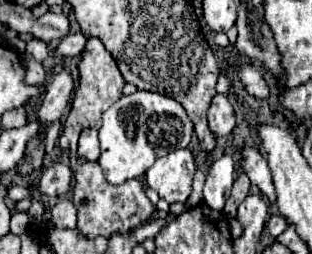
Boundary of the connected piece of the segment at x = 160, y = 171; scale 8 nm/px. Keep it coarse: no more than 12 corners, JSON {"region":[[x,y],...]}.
{"region":[[189,149],[159,157],[147,185],[167,203],[191,193],[195,161]]}

